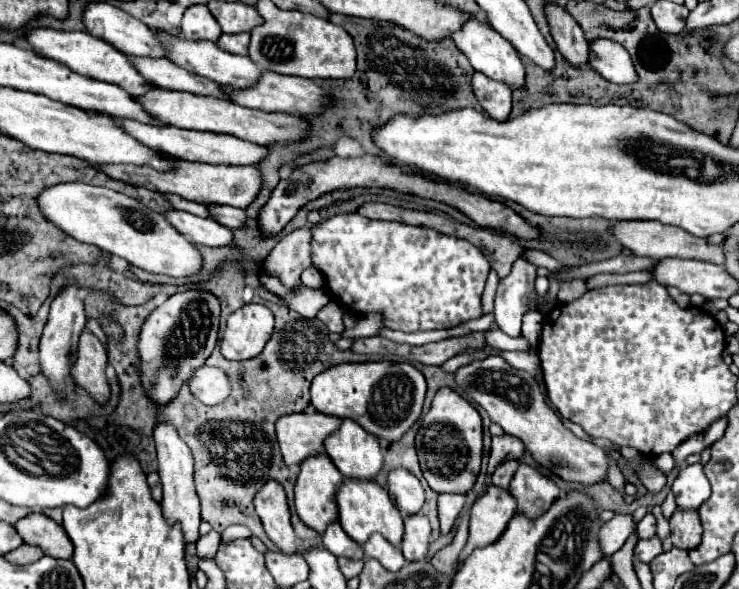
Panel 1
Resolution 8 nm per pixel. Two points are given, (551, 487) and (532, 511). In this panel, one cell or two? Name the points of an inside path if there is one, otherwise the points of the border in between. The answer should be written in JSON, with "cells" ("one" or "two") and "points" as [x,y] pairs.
{"cells":"one","points":[[546,501]]}

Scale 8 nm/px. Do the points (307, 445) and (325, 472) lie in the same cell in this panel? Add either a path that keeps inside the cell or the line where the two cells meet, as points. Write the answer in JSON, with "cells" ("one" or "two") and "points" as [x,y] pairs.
{"cells":"two","points":[[300,465],[301,463],[303,463],[303,461],[305,461],[305,459],[311,458],[313,455],[316,455],[317,453],[325,452]]}

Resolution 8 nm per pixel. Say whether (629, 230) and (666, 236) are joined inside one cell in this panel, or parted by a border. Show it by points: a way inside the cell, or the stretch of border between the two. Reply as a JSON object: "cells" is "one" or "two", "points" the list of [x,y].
{"cells":"one","points":[[648,228]]}

